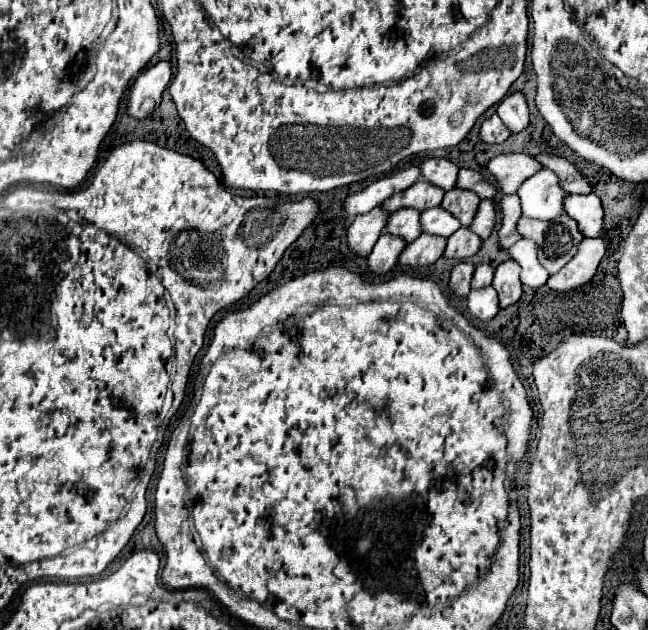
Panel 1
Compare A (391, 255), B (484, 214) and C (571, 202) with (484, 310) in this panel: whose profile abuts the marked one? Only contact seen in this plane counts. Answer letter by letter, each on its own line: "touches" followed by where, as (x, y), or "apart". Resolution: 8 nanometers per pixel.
A: apart
B: apart
C: apart

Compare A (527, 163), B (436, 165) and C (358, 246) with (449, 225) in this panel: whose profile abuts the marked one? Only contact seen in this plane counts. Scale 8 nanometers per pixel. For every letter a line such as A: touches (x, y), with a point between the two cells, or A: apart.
A: apart
B: apart
C: apart

